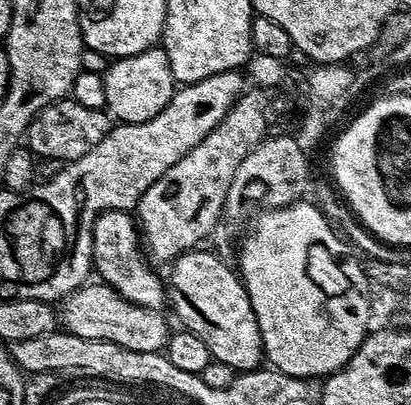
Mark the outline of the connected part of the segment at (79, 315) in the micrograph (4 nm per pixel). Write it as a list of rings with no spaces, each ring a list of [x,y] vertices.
[[[88,282],[76,292],[64,296],[61,307],[62,327],[77,338],[113,342],[117,346],[125,346],[125,350],[163,352],[166,349],[169,327],[166,318],[162,316],[164,313],[158,308],[146,308],[129,302],[107,284]]]

